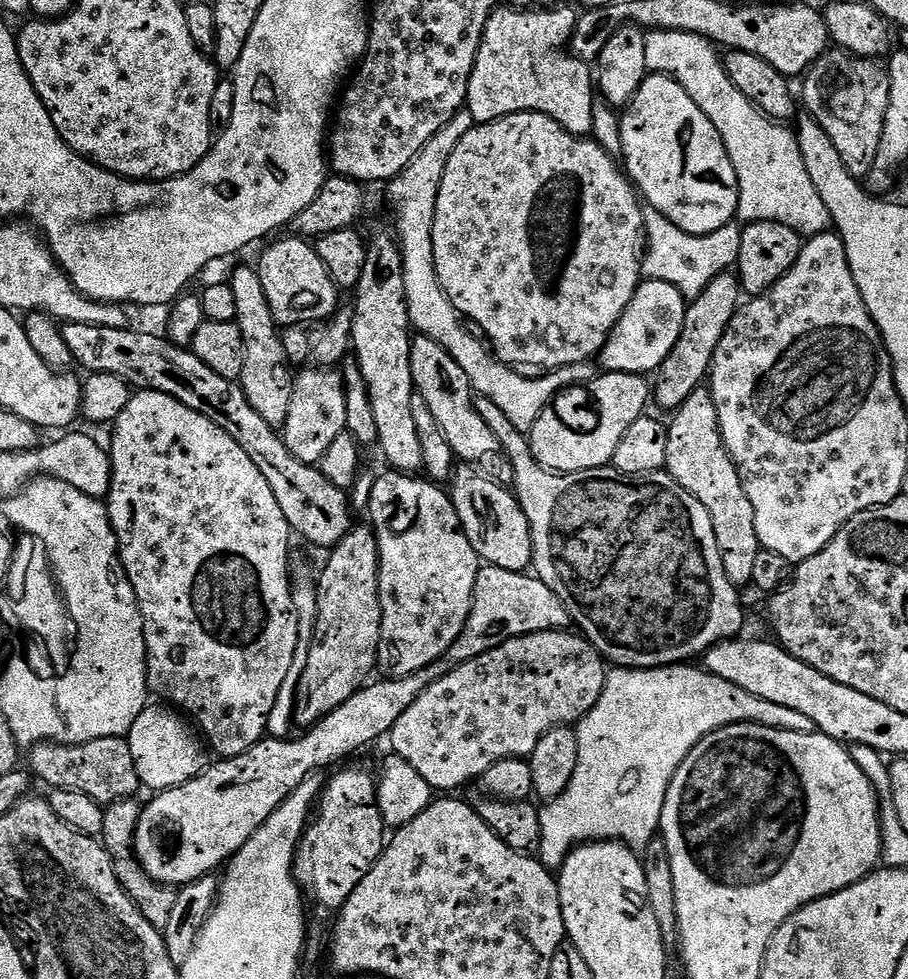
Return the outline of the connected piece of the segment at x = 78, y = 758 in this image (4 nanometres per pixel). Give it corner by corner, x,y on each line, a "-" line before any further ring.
125,737
98,738
85,744
45,742
35,745
31,752
31,775
48,784
49,789
78,790
105,806
135,797
135,792
141,791
138,770
134,766
134,754
130,754
130,746

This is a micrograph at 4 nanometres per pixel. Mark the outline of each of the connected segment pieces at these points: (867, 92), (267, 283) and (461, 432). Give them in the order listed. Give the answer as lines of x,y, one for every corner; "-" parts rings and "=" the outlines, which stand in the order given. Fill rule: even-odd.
829,50
808,69
803,77
802,104
830,134
834,150
842,158
846,170
857,178
866,178
878,158
878,142
882,142
882,122
886,122
886,106
890,102
888,69
879,59
853,56
843,50
=
291,235
281,240
273,239
273,244
260,256
258,271
262,278
262,290
266,290
266,302
270,302
277,325
323,322
338,311
341,293
328,277
326,266
322,258
318,258
315,247
305,237
=
415,335
411,344
411,374
415,391
428,403
455,457
505,486
513,485
513,463
490,426
478,414
469,376
449,352
428,336

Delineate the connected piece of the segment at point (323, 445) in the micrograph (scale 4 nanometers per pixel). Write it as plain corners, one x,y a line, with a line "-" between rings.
308,366
304,373
295,377
292,393
290,394
290,410
286,414
286,422
282,426
282,435
290,454
304,464
319,465
320,459
330,450
330,442
338,438
338,434
346,431
346,390
344,377
339,371
328,366

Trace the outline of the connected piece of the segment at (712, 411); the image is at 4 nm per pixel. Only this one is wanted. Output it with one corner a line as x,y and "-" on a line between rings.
700,394
691,402
684,404
678,409
675,409
673,420
668,424
668,441
666,442
666,471
673,480
678,482
678,486
685,488
690,494
694,494
694,498
698,498
698,502
702,502
706,519
709,524
714,526
714,538
718,538
718,546
722,554
722,566
726,570
726,574
730,578
730,582
737,586
746,586
752,584
752,575
754,574
754,562
757,560
757,555
762,551
760,543
758,542
758,530
754,530
754,506
750,506
750,498
746,498
746,490
740,485
740,475
734,466
734,462
730,458
730,454
726,450
724,440
720,436
720,423
716,417
716,408
712,404
712,397
708,394

